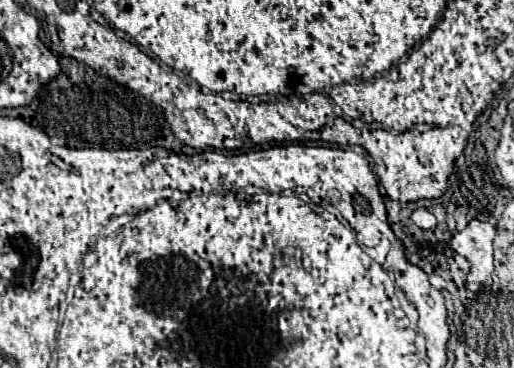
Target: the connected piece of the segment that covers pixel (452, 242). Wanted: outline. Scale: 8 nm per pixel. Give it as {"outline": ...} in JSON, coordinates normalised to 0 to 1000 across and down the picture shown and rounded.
{"outline":[[[920,595],[905,628],[887,628],[874,655],[862,660],[862,677],[877,677],[916,715],[907,780],[922,796],[934,796],[947,769],[955,769],[959,644],[963,622],[951,606]]]}

